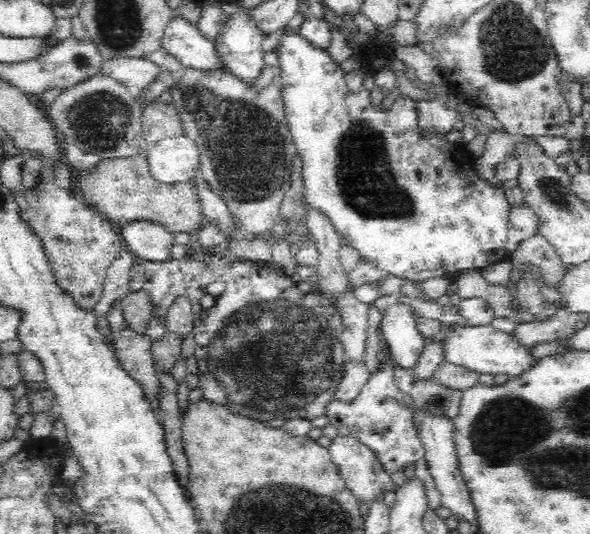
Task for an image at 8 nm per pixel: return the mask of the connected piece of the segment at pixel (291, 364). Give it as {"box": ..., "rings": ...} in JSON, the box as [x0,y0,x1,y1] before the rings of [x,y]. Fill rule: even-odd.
{"box":[140,252,347,426],"rings":[[[206,252],[206,259],[194,260],[190,258],[171,259],[160,263],[140,262],[143,272],[141,278],[144,281],[142,288],[150,296],[150,314],[151,316],[165,316],[166,310],[172,303],[172,300],[181,293],[187,293],[192,302],[192,312],[194,314],[195,333],[195,350],[194,354],[198,363],[197,373],[200,378],[199,386],[204,390],[203,398],[215,402],[215,404],[227,404],[227,408],[232,413],[241,417],[265,423],[267,426],[275,420],[286,420],[287,422],[294,419],[313,420],[321,415],[326,415],[328,406],[334,400],[339,384],[342,382],[344,374],[344,364],[347,362],[344,357],[344,348],[337,340],[334,330],[328,325],[327,312],[328,304],[324,296],[315,290],[302,292],[297,287],[297,283],[291,280],[290,276],[285,275],[285,271],[271,261],[250,261],[250,260],[231,260],[229,257],[217,257],[211,252]],[[220,280],[225,282],[225,290],[221,296],[216,298],[215,305],[204,310],[199,305],[200,298],[207,293],[206,286]]]}

